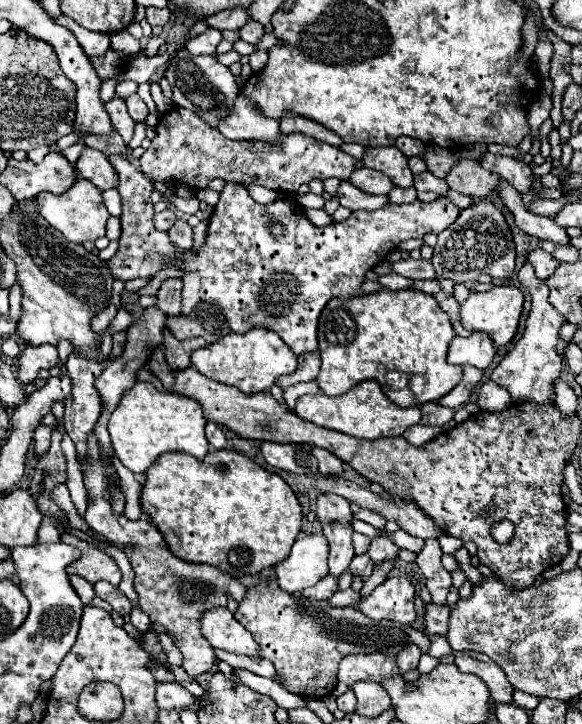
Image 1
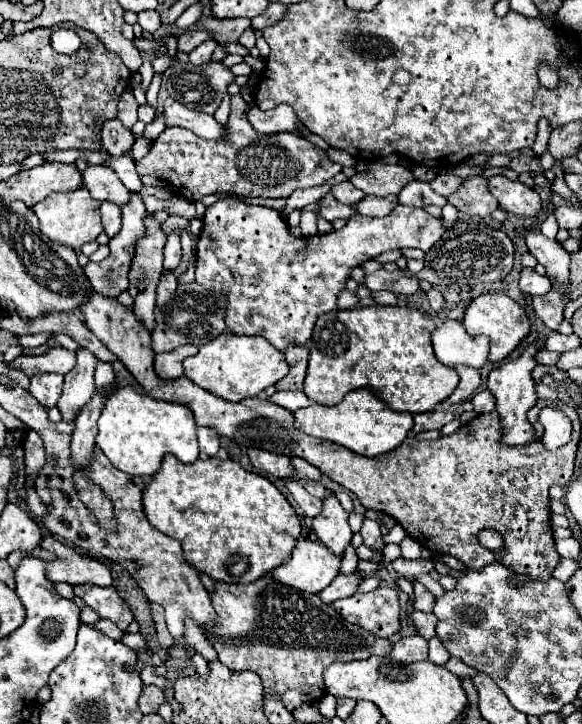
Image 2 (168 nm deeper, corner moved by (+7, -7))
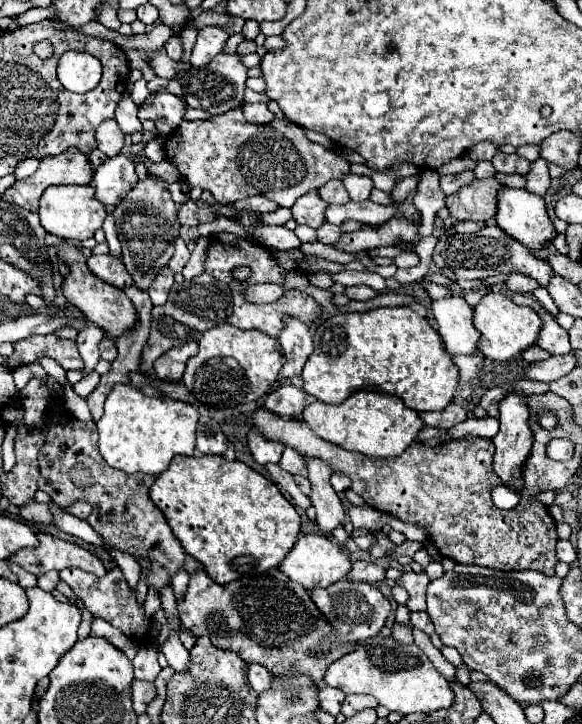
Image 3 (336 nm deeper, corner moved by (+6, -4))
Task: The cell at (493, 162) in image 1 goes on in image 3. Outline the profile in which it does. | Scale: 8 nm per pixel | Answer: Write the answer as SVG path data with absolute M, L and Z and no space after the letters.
M501 187L501 193L497 193L497 225L507 233L511 235L513 239L517 239L519 243L523 243L525 247L529 247L531 251L541 251L545 249L551 239L557 235L549 215L547 215L547 209L545 209L545 201L541 195L535 195L527 189L515 189L515 187Z

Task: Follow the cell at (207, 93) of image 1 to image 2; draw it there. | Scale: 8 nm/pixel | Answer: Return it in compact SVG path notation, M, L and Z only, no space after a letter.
M174 62L166 72L164 72L164 82L168 94L174 100L180 100L182 104L188 104L188 108L196 108L204 114L214 114L214 110L220 106L224 94L228 92L228 86L234 82L234 74L230 68L226 68L222 62L208 62L202 66L194 66L194 64L182 64L182 62Z

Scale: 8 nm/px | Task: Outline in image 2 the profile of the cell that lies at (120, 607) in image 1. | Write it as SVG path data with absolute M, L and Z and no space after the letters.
M76 584L72 588L74 594L80 596L100 618L106 618L114 622L122 632L128 632L128 624L134 620L134 616L114 586L102 588L96 584Z

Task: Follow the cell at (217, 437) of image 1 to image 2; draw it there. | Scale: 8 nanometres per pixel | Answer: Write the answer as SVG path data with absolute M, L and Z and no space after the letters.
M198 428L198 442L202 456L216 456L220 450L218 432L212 428Z

